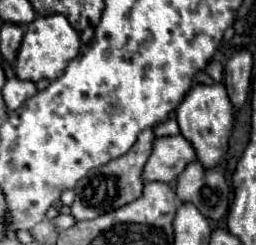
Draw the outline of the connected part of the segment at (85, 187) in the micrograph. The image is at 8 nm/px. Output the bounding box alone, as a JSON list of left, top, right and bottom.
[71,129,155,221]

